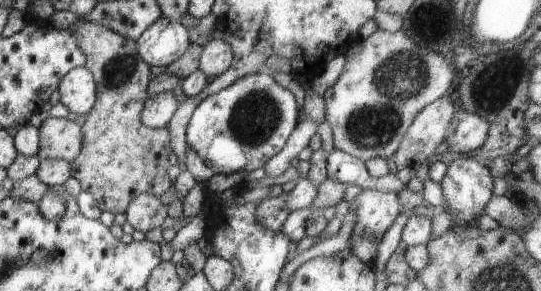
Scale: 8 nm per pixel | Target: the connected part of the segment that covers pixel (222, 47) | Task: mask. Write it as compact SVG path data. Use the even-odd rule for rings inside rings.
M213 39L203 46L203 52L199 60L199 70L202 70L208 78L217 78L223 74L234 62L234 52L222 40Z

